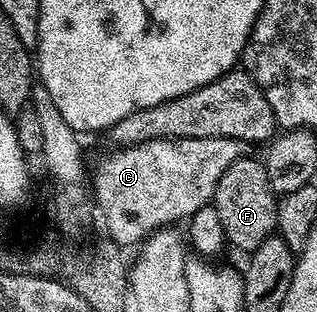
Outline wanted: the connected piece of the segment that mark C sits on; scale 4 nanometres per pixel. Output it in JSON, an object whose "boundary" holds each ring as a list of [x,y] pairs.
{"boundary":[[[184,138],[179,140],[171,140],[168,142],[145,142],[144,145],[131,146],[127,148],[118,148],[110,154],[102,163],[98,166],[98,175],[93,175],[92,178],[92,198],[96,203],[96,210],[106,217],[106,230],[105,233],[121,248],[128,248],[128,246],[137,247],[139,244],[146,241],[151,234],[157,232],[157,230],[164,230],[175,225],[174,221],[185,223],[191,219],[194,214],[209,207],[214,200],[214,193],[216,192],[217,185],[214,183],[214,168],[210,168],[210,162],[208,162],[208,150],[210,146],[216,146],[216,144],[210,144],[210,138]]]}

